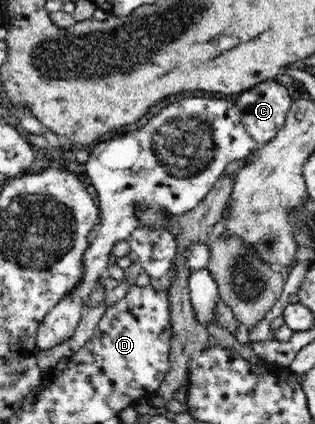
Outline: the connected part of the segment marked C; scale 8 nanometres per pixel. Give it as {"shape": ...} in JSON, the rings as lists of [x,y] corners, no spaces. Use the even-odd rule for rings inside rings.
{"shape":[[[268,80],[237,94],[235,103],[240,107],[246,132],[264,145],[283,127],[294,99],[293,90]]]}

